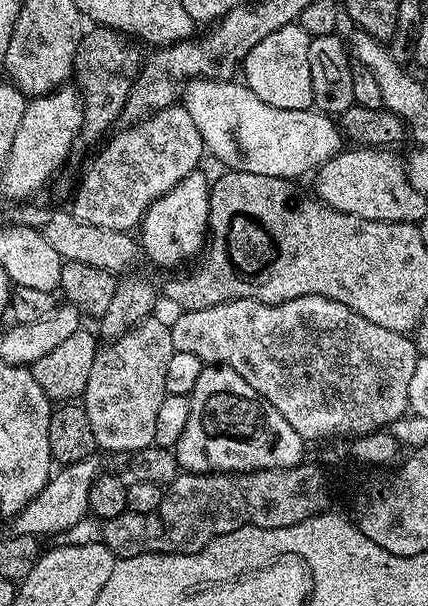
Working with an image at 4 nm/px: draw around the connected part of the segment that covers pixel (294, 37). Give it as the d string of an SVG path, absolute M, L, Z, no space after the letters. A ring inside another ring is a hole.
M295 22L263 38L255 49L248 52L241 65L244 83L268 105L285 110L312 107L314 103L311 94L310 39Z

